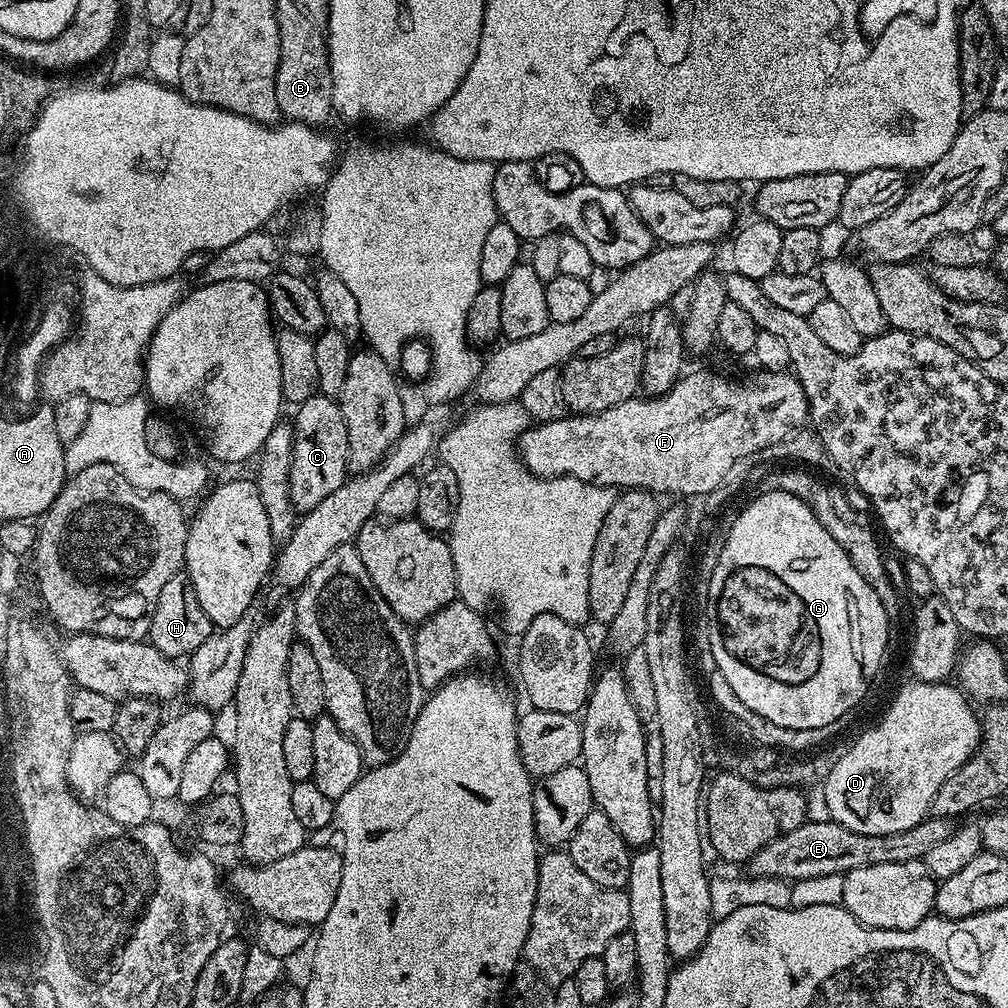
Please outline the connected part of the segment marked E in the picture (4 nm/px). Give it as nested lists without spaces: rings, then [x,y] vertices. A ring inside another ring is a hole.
[[[929,815],[918,822],[918,826],[910,826],[910,830],[898,830],[898,834],[854,834],[854,830],[846,830],[846,826],[835,824],[831,819],[824,822],[808,820],[794,830],[777,836],[762,850],[758,850],[758,854],[747,861],[746,868],[749,868],[753,877],[782,879],[787,882],[843,876],[845,872],[858,870],[862,866],[923,860],[926,850],[931,850],[938,846],[938,842],[950,838],[953,827],[953,821]]]

